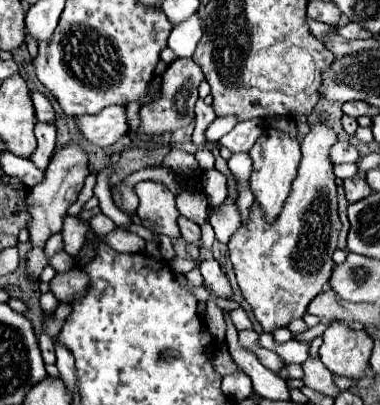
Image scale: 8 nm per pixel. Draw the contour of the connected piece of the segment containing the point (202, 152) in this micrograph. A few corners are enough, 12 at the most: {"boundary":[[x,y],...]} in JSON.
{"boundary":[[199,149],[195,159],[201,169],[213,169],[215,157],[209,149]]}

